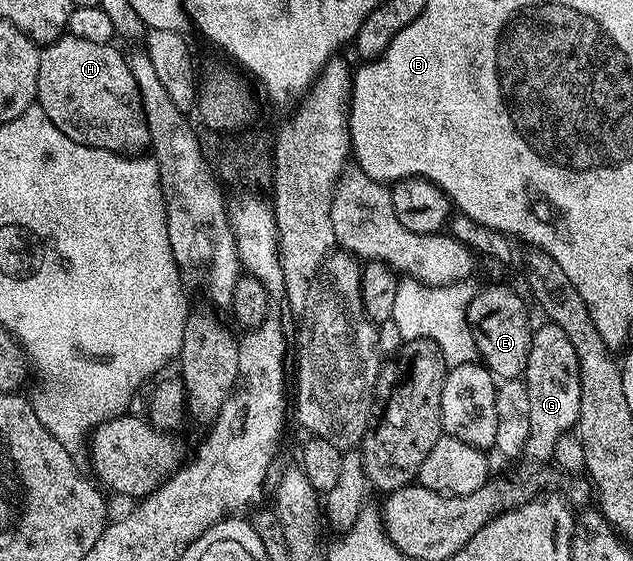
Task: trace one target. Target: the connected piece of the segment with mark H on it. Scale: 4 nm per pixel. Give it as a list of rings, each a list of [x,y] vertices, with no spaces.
[[[70,36],[44,45],[39,56],[37,104],[45,112],[45,116],[53,120],[55,127],[69,136],[69,140],[114,154],[139,156],[151,145],[149,128],[146,127],[142,101],[139,99],[133,73],[129,72],[124,55],[120,52],[118,54],[113,47],[111,44],[93,43]]]

